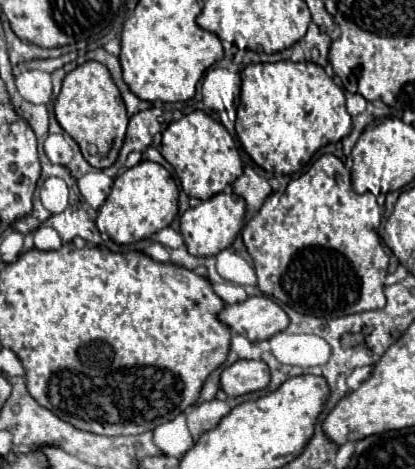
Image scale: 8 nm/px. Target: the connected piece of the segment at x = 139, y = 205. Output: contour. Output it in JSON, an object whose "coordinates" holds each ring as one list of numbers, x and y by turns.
{"coordinates":[[142,160,134,168,128,168,114,178,112,192,97,211,96,227,118,244,132,244,138,240,146,240,158,230,170,226,176,214,178,214,178,186,172,174,156,162]]}

